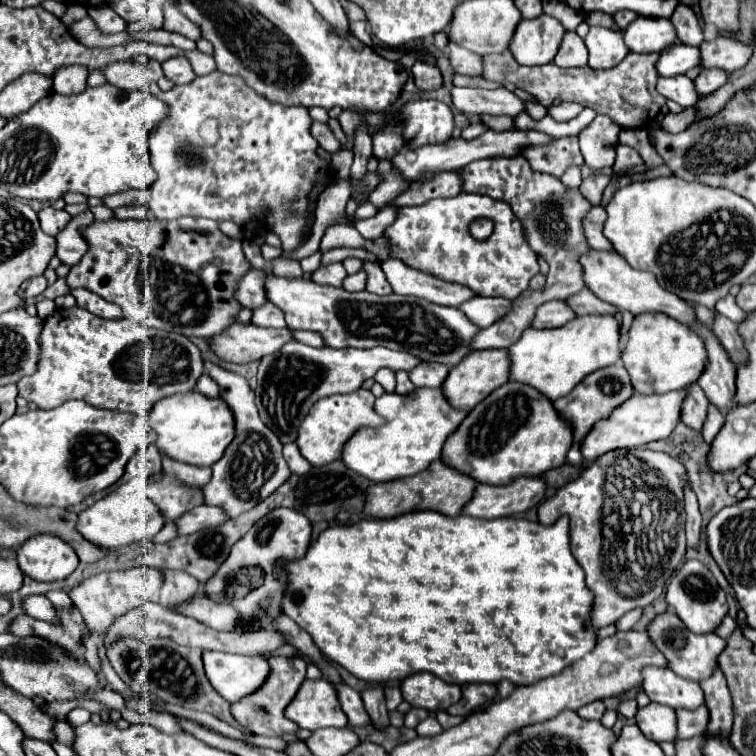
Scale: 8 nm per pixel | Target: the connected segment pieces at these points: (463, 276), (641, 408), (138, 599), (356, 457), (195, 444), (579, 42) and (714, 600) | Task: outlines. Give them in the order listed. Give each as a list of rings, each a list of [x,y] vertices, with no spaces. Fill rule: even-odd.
[[[462,192],[454,198],[434,198],[414,208],[398,208],[396,220],[384,230],[382,234],[388,240],[390,258],[398,258],[410,268],[416,268],[420,272],[428,272],[430,276],[436,276],[446,282],[458,282],[468,288],[472,288],[478,296],[502,296],[508,300],[518,298],[526,288],[532,276],[538,274],[538,256],[526,242],[526,232],[512,212],[508,204],[500,200],[492,200],[490,196],[482,194],[468,194]],[[476,218],[488,218],[494,222],[494,232],[488,240],[478,242],[468,234],[468,226]]]
[[[676,390],[660,396],[644,396],[644,394],[634,394],[630,400],[626,400],[622,406],[618,406],[610,418],[600,420],[596,428],[584,438],[582,442],[582,456],[588,462],[594,462],[602,454],[610,450],[632,450],[638,446],[644,446],[654,440],[666,440],[676,424],[680,422],[680,412],[682,412],[682,402],[684,402],[686,390]]]
[[[138,566],[138,568],[128,568],[128,570],[100,572],[100,574],[96,574],[96,576],[90,576],[90,578],[86,578],[86,580],[82,580],[82,582],[76,584],[72,590],[68,590],[68,596],[72,598],[72,602],[76,602],[78,610],[80,610],[82,616],[86,618],[86,624],[90,626],[90,637],[84,642],[86,649],[84,658],[98,675],[104,688],[108,686],[108,682],[101,674],[97,644],[102,641],[104,634],[106,634],[106,628],[112,624],[112,620],[114,620],[116,616],[120,616],[122,612],[128,612],[130,608],[140,606],[142,602],[156,600],[160,586],[162,586],[162,574],[156,572],[156,568]]]
[[[416,388],[414,392],[410,392],[408,396],[400,396],[396,392],[392,394],[384,394],[380,398],[376,398],[374,404],[376,412],[384,418],[384,424],[378,428],[360,428],[344,446],[342,452],[342,460],[346,462],[348,468],[352,468],[354,472],[366,476],[372,482],[390,482],[396,478],[406,478],[406,476],[414,476],[418,472],[422,472],[424,468],[428,468],[434,460],[440,458],[442,454],[442,446],[446,442],[446,438],[462,424],[462,420],[468,416],[466,410],[458,410],[452,408],[450,402],[444,396],[444,390],[432,390],[432,388]]]
[[[198,390],[158,400],[148,416],[148,424],[156,432],[156,446],[160,452],[196,466],[210,466],[220,460],[234,436],[234,416],[228,404],[220,396],[208,398]]]
[[[566,32],[560,50],[554,58],[554,64],[560,68],[580,68],[588,64],[588,50],[584,40],[576,32]]]
[[[686,560],[676,570],[676,574],[672,576],[672,580],[670,580],[668,588],[666,588],[666,602],[676,612],[676,616],[686,624],[686,628],[696,632],[696,634],[714,632],[714,628],[728,614],[724,590],[718,586],[712,572],[698,560]]]

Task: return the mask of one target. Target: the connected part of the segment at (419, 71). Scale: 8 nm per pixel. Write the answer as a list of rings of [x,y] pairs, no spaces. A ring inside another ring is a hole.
[[[416,60],[412,66],[412,78],[416,88],[420,90],[434,90],[442,86],[442,72],[438,70],[438,66],[426,64],[422,60]]]

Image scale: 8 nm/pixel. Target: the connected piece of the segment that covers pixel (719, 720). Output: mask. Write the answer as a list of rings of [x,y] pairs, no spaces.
[[[714,668],[712,676],[700,682],[700,688],[704,690],[704,704],[710,714],[708,734],[730,736],[734,712],[732,712],[732,696],[726,686],[724,674],[718,668]]]

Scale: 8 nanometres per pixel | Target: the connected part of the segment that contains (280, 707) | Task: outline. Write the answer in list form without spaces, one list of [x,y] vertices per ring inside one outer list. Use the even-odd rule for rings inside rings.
[[[272,656],[272,658],[268,658],[268,664],[272,670],[270,670],[270,676],[264,682],[264,686],[260,690],[256,690],[254,694],[242,698],[240,702],[232,704],[232,714],[246,730],[250,730],[254,734],[264,734],[264,736],[280,736],[284,732],[294,734],[294,730],[298,730],[298,726],[284,716],[284,708],[290,704],[290,700],[298,692],[302,680],[306,678],[306,662],[300,658]]]

